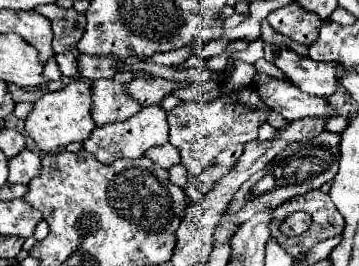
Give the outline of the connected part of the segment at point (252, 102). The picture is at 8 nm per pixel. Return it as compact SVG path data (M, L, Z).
M252 86L226 94L210 104L182 102L180 106L168 112L170 144L178 148L182 156L180 164L188 172L186 196L190 204L202 200L212 190L216 180L220 180L232 170L244 150L244 144L258 136L258 128L266 122L268 114L270 108L260 100L258 92Z

